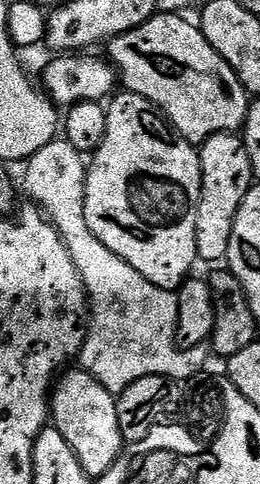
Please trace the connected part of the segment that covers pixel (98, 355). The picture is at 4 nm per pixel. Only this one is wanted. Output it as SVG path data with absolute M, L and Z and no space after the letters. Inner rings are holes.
M58 137L53 142L43 145L43 149L39 149L24 164L25 167L25 191L30 195L32 202L40 207L45 213L46 219L52 223L53 228L59 233L59 237L63 239L67 245L67 249L71 253L71 261L75 261L75 265L79 269L79 273L85 282L87 298L91 304L91 322L88 324L85 332L85 343L82 344L79 352L79 363L88 375L93 375L95 381L99 381L99 385L103 385L103 389L107 389L114 397L121 394L122 391L128 389L135 381L139 381L143 377L151 377L152 375L161 375L165 379L174 381L188 381L202 370L201 367L205 363L204 346L190 347L182 349L177 345L177 318L179 317L179 301L176 294L167 289L159 289L159 285L151 285L151 281L147 281L147 277L143 277L143 273L135 273L135 269L131 269L131 265L127 265L127 261L123 261L123 257L115 257L115 253L111 253L111 249L107 249L107 245L103 245L99 241L99 237L95 237L95 233L91 233L91 229L87 225L87 217L85 216L85 176L87 174L87 163L82 152L76 151L69 140L64 137Z

